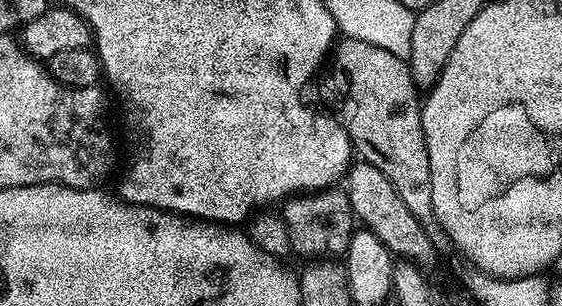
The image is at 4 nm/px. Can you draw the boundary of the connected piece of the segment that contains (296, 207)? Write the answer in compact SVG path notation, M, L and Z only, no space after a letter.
M332 187L314 195L297 195L288 200L282 209L281 216L289 231L291 252L296 258L339 259L346 254L351 234L357 228L357 218L346 188Z

